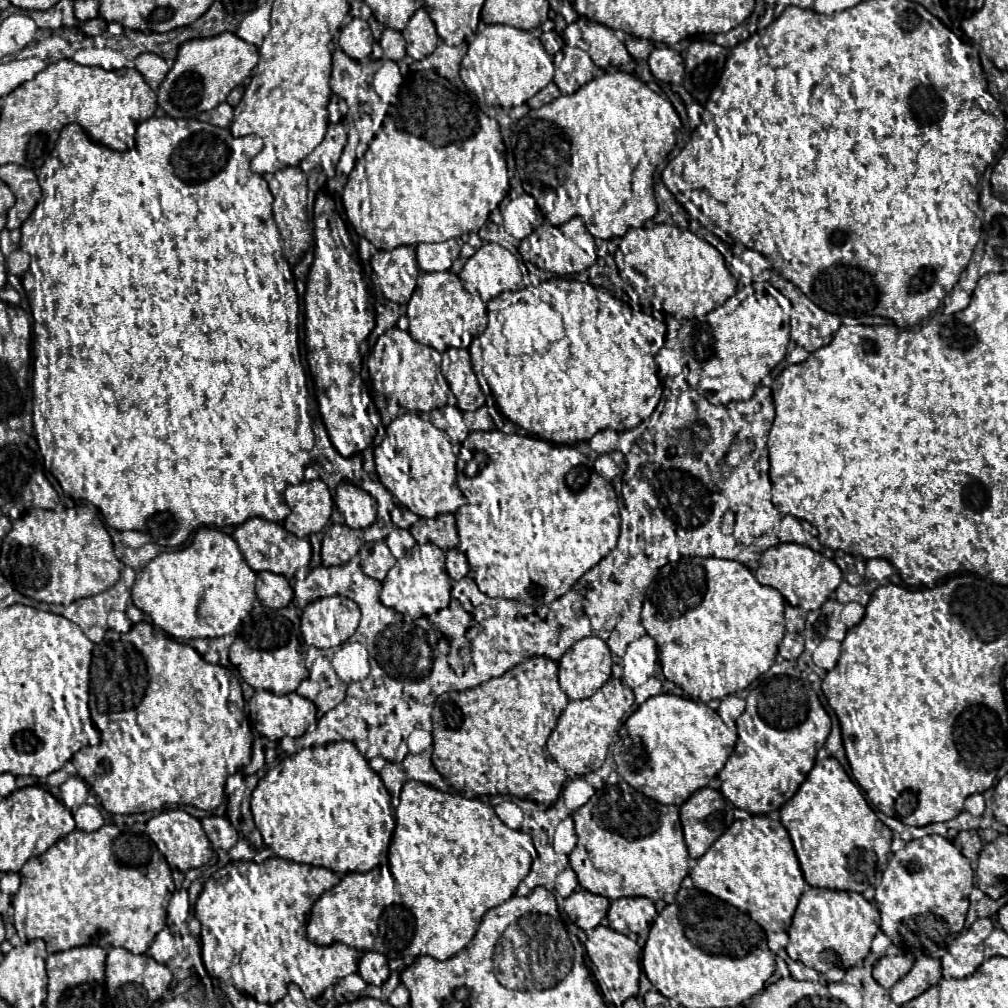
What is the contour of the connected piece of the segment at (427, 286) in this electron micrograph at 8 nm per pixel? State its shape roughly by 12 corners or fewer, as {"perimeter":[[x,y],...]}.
{"perimeter":[[453,271],[421,273],[409,335],[439,353],[487,325],[479,295]]}

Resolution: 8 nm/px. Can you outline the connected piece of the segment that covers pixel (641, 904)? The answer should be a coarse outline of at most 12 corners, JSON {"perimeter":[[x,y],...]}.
{"perimeter":[[647,897],[613,899],[611,929],[641,933],[657,917]]}

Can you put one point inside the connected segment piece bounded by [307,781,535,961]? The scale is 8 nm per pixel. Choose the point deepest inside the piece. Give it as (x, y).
(451, 859)

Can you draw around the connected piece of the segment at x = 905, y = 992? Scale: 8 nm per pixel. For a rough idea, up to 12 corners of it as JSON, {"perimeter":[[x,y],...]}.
{"perimeter":[[921,957],[891,989],[895,1005],[903,1005],[939,983],[941,967]]}

